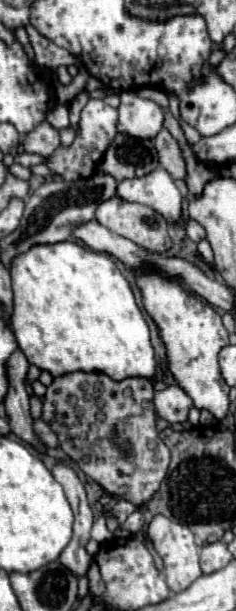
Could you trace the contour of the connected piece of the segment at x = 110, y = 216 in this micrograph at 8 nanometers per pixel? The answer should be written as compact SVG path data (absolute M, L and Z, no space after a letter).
M120 196L102 202L98 206L96 220L108 230L136 242L150 252L166 252L172 244L168 224L158 212L142 204L120 200Z

